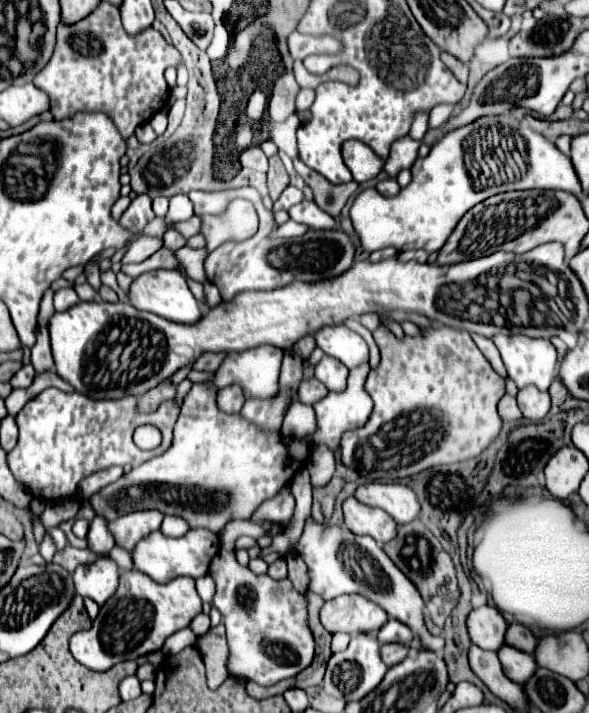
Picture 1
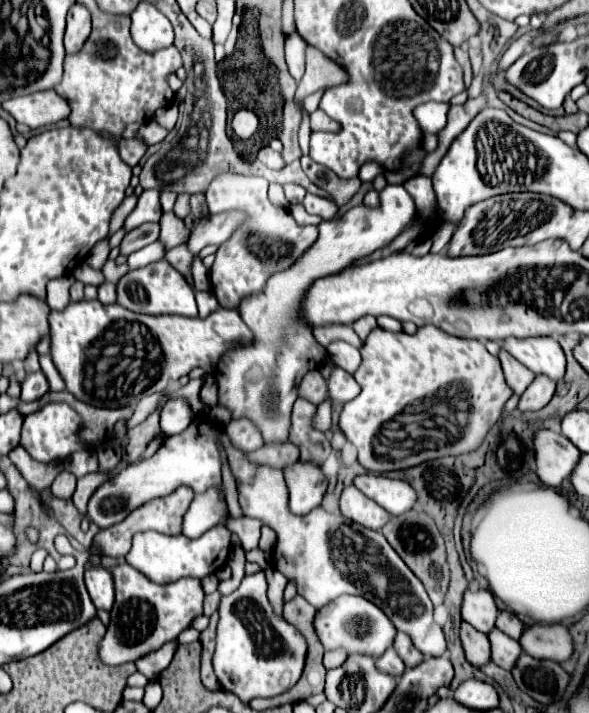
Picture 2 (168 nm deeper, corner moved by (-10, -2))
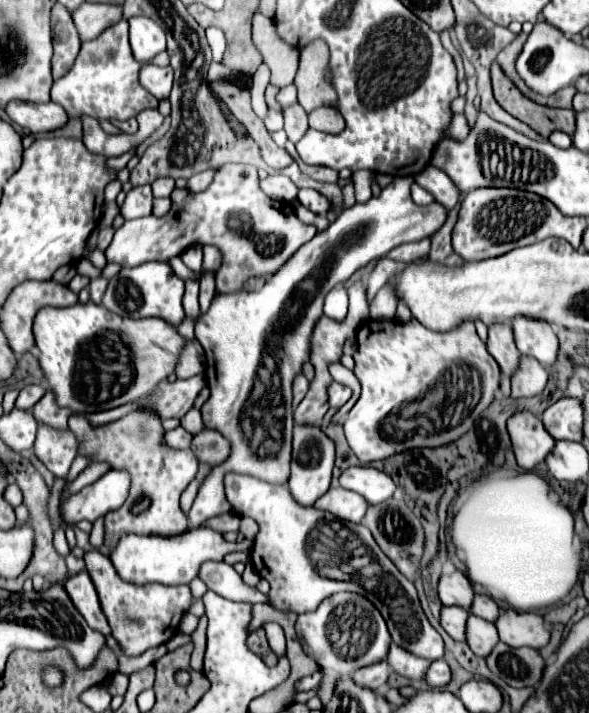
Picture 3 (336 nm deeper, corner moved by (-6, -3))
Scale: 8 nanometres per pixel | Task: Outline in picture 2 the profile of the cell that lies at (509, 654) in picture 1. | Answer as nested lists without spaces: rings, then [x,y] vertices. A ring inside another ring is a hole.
[[[492,629],[488,633],[488,639],[490,639],[490,647],[492,647],[492,661],[496,665],[500,665],[502,669],[510,671],[522,653],[520,643],[516,639],[504,635],[500,629]]]

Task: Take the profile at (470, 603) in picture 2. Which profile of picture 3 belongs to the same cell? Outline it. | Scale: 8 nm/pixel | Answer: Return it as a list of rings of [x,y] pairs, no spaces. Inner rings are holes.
[[[456,572],[452,576],[442,576],[438,584],[438,594],[444,606],[460,606],[466,612],[470,612],[472,600],[476,596],[470,580],[462,572]]]

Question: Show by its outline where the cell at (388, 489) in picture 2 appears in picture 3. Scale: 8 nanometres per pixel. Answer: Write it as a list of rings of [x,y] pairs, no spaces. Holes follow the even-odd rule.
[[[356,466],[344,470],[340,476],[340,486],[362,494],[368,504],[382,504],[396,492],[394,480],[372,466]]]

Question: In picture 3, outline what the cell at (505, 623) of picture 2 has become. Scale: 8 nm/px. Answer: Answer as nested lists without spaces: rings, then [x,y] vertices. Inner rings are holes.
[[[476,596],[474,604],[472,604],[472,614],[478,616],[478,618],[484,618],[488,622],[496,622],[498,616],[500,616],[500,608],[498,608],[498,604],[492,598]]]

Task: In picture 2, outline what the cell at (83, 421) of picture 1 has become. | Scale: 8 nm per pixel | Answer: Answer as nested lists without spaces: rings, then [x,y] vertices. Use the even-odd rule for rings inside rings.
[[[50,403],[50,405],[42,407],[40,411],[28,415],[28,417],[24,419],[20,445],[22,445],[36,461],[42,461],[42,463],[64,461],[70,453],[82,449],[82,447],[80,447],[78,431],[80,431],[80,417],[76,415],[76,411],[72,411],[72,407],[68,407],[66,403]]]

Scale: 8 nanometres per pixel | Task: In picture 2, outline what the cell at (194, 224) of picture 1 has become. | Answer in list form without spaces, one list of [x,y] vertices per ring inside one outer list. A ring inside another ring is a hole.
[[[181,193],[177,196],[175,205],[174,205],[174,213],[180,217],[180,219],[184,219],[188,213],[190,213],[190,204],[189,204],[190,195],[187,193]]]

